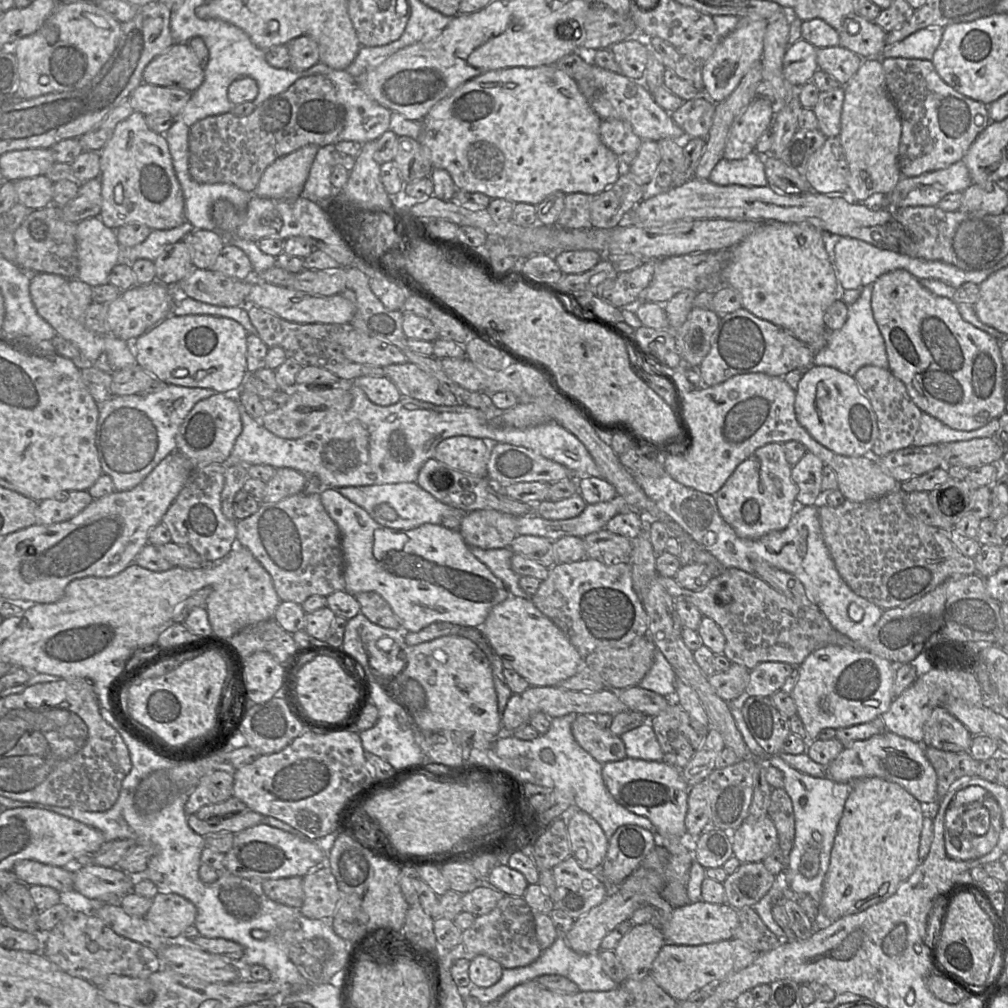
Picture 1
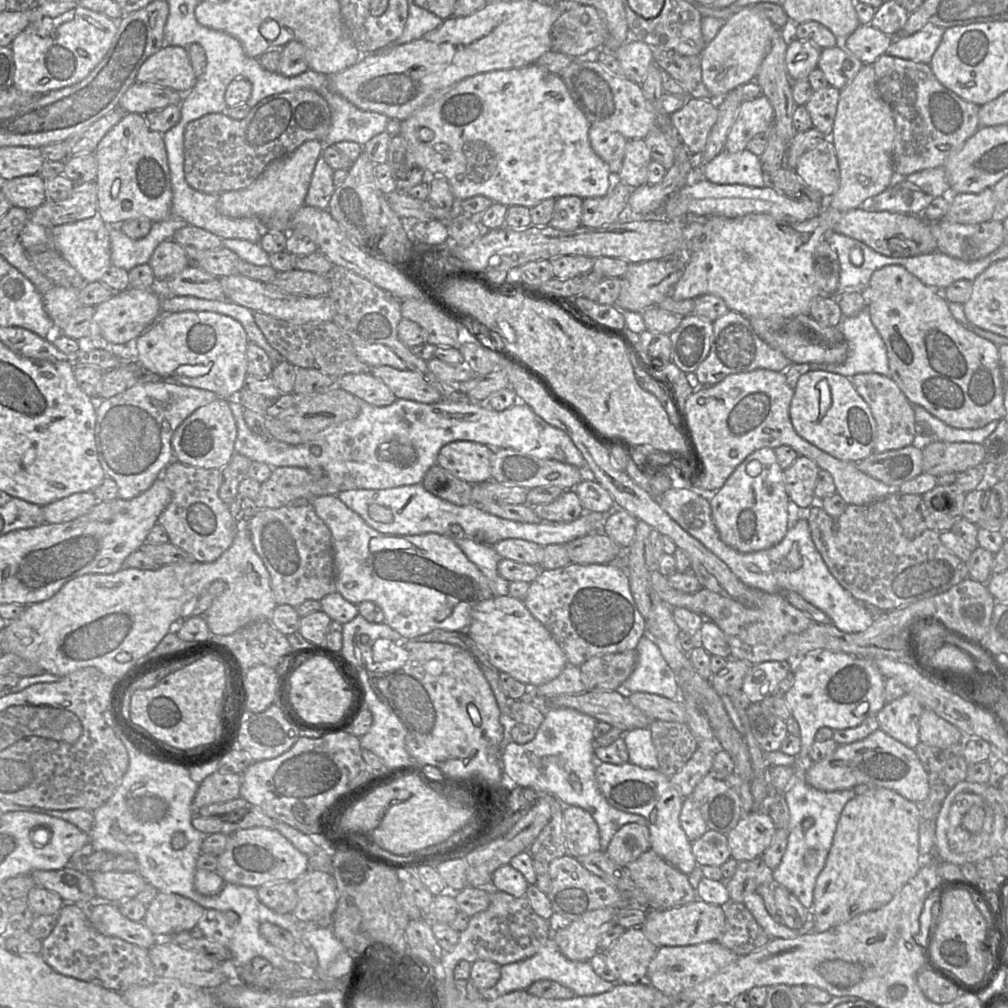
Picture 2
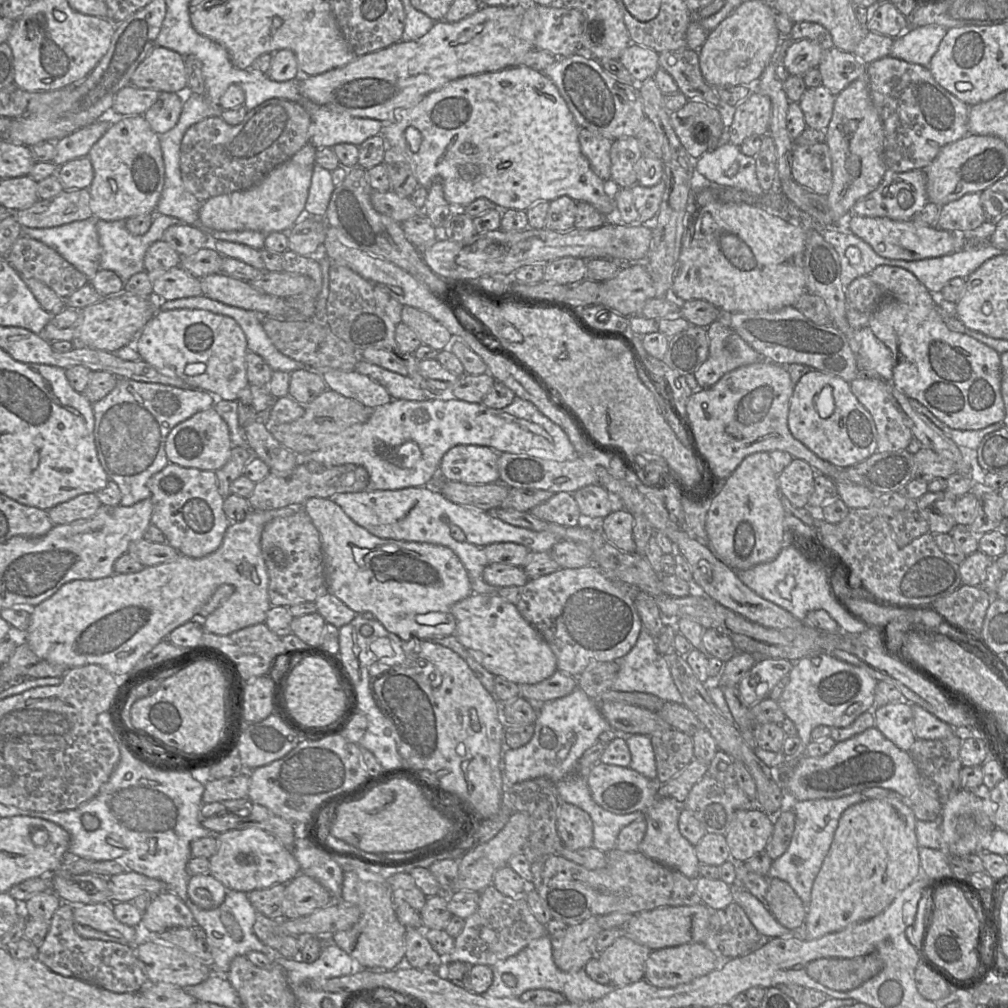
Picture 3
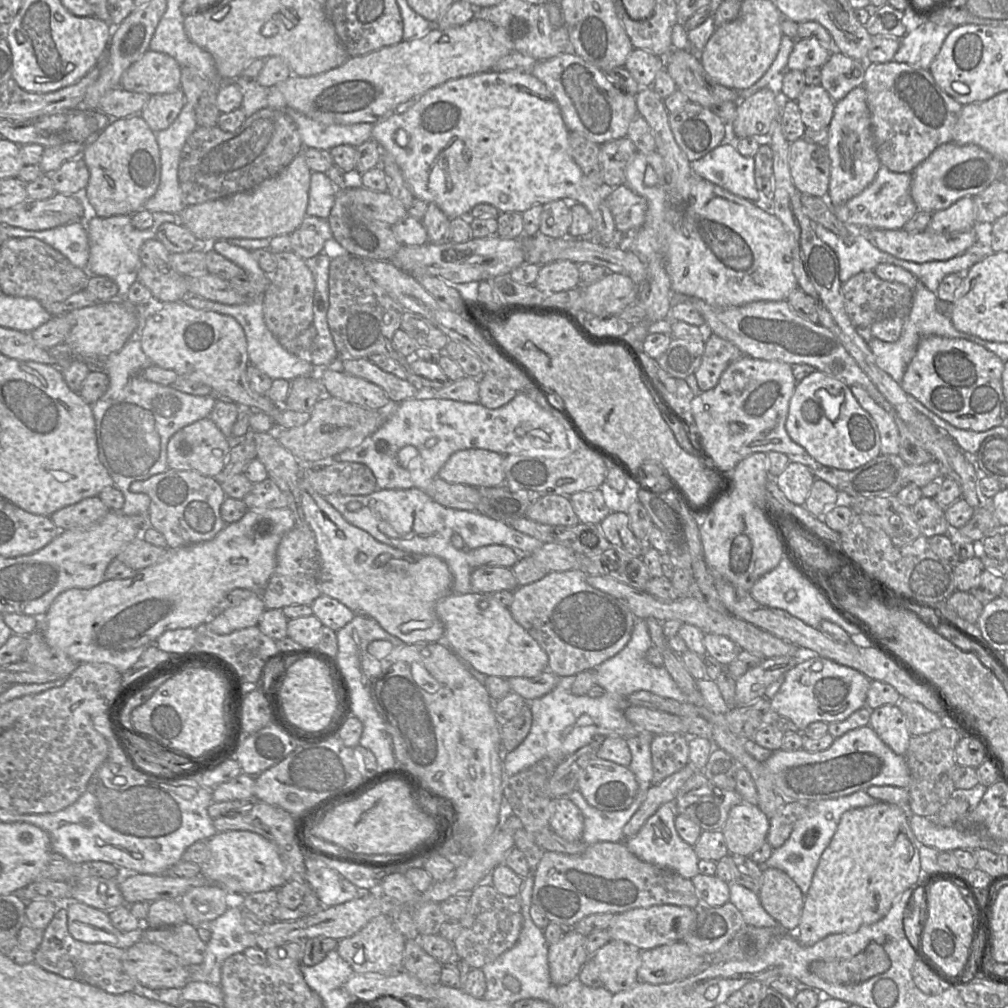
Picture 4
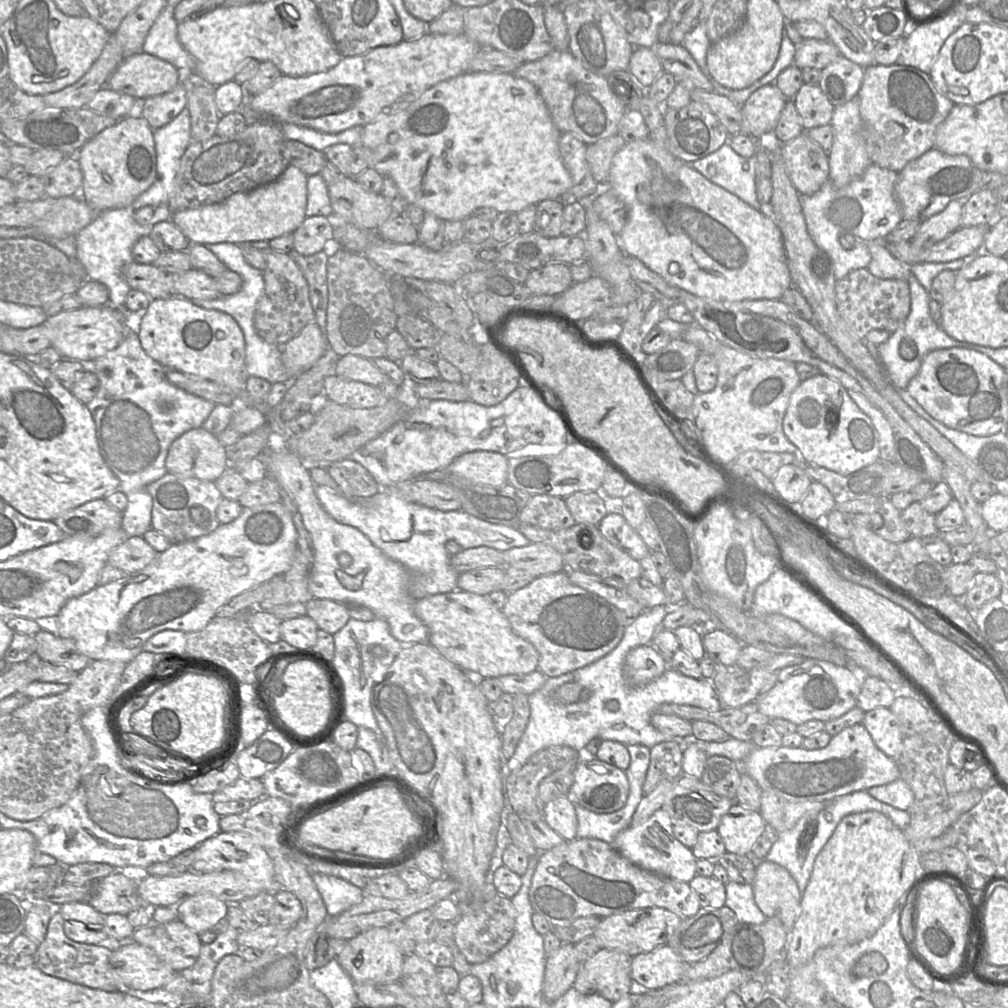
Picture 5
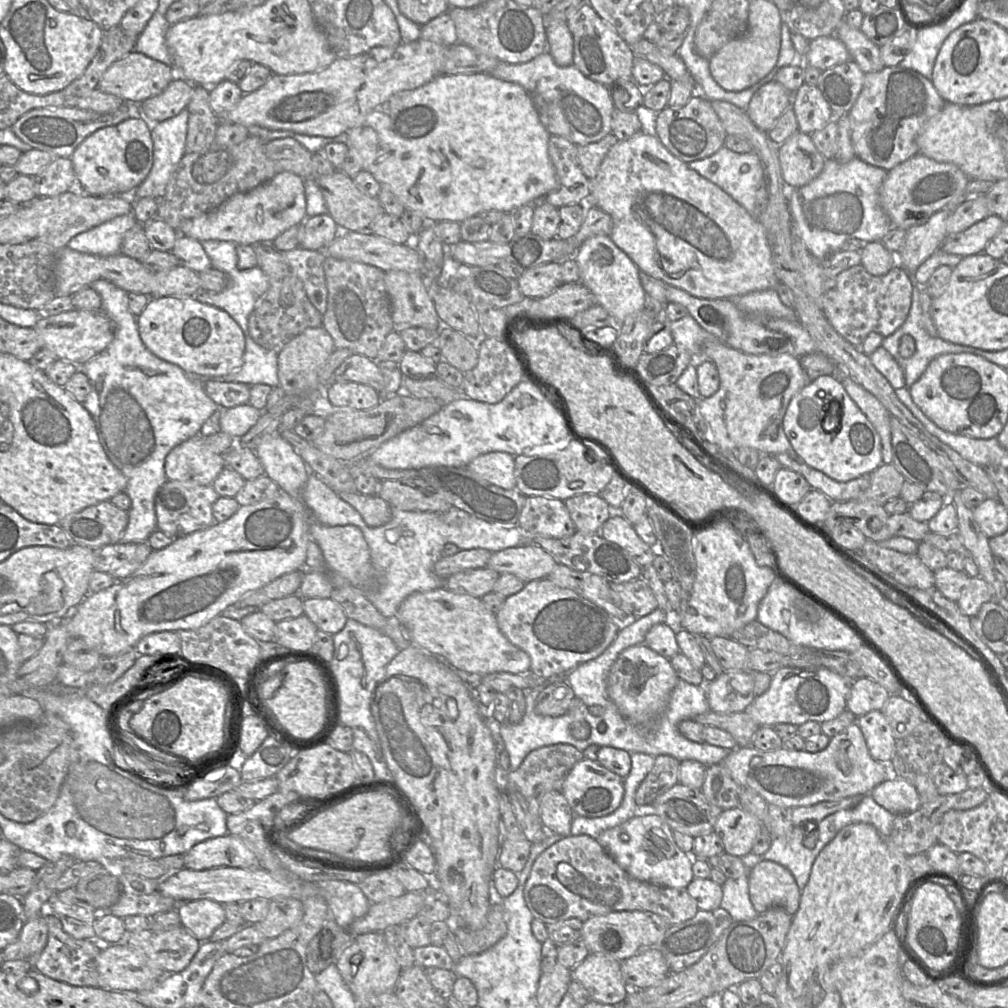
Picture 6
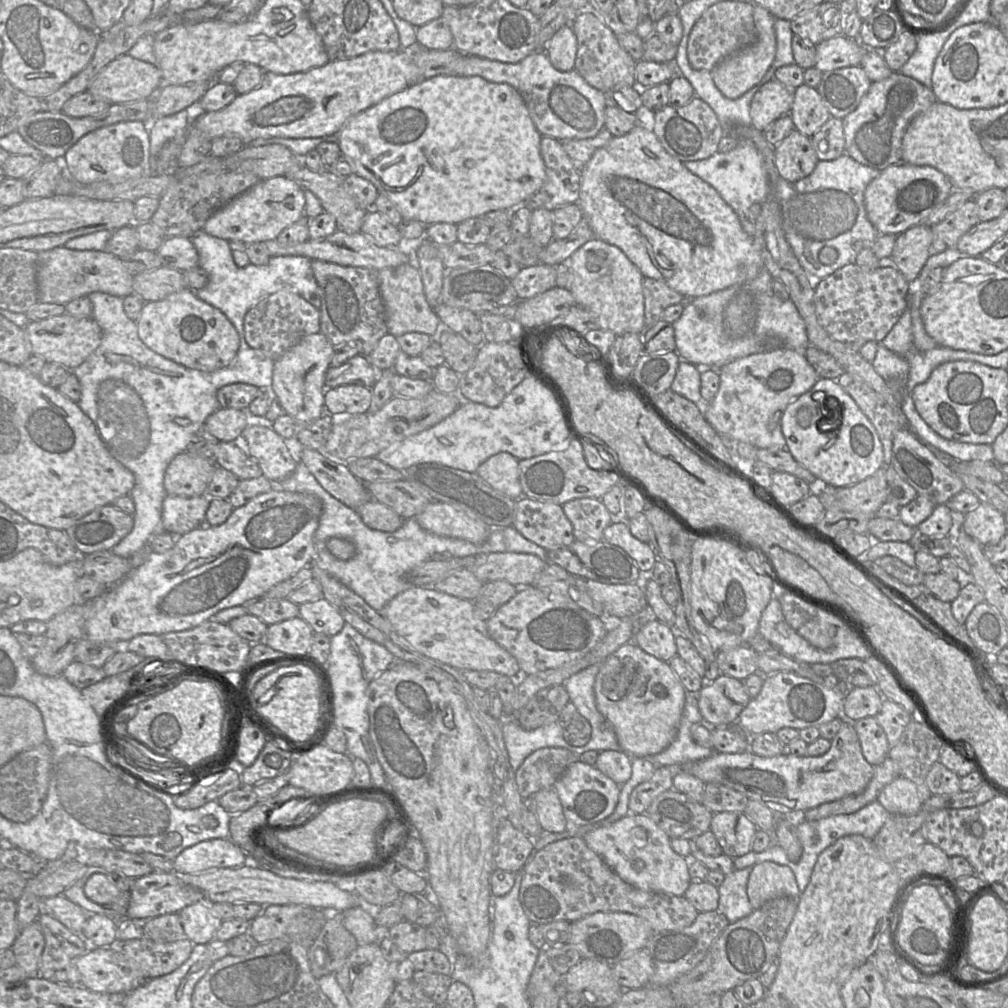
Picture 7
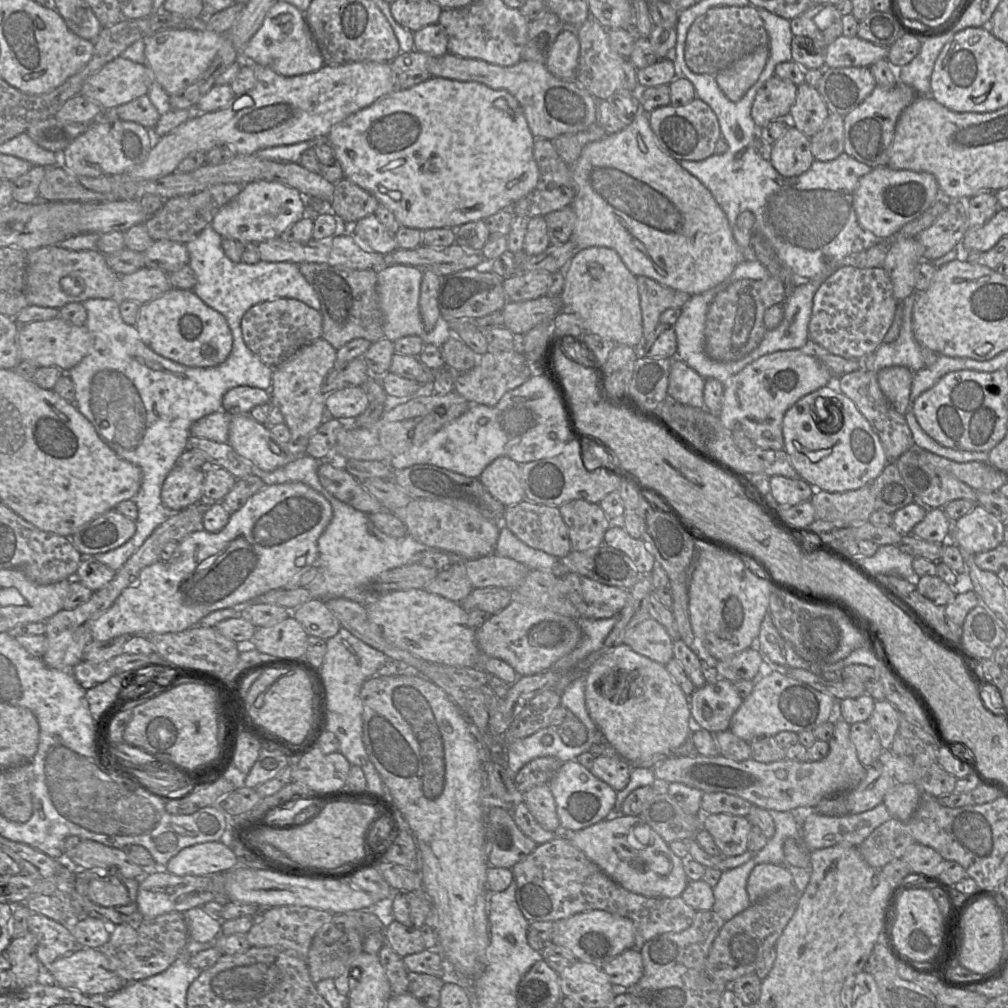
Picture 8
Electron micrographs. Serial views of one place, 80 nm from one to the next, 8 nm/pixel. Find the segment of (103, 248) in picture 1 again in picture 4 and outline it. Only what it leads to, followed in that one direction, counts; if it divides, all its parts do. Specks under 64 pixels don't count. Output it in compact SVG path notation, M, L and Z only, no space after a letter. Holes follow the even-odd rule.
M77 221L40 231L22 228L20 230L34 233L34 238L62 253L76 267L86 269L89 260L89 240L85 221Z

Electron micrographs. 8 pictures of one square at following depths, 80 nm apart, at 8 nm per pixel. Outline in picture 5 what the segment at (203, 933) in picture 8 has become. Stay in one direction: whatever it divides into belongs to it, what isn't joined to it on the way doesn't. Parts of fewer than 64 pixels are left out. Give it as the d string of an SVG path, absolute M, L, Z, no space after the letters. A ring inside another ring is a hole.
M199 894L183 899L176 911L178 919L199 935L222 922L229 906L212 894Z

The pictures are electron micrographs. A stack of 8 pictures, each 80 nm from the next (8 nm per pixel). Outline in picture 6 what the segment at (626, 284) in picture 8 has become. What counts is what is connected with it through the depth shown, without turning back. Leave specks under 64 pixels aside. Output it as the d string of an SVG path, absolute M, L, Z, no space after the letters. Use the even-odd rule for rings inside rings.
M598 235L588 238L579 247L574 255L579 268L580 282L593 294L596 304L602 306L617 322L622 324L625 318L635 312L641 311L646 306L646 293L641 285L639 273L632 259L622 251L608 235Z

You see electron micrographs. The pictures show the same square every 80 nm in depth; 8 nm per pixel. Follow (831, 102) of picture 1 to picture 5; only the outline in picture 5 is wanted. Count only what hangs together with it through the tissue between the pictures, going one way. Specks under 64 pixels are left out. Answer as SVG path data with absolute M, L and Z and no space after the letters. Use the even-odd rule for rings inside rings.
M803 84L792 99L804 131L828 125L832 120L834 106L819 85Z

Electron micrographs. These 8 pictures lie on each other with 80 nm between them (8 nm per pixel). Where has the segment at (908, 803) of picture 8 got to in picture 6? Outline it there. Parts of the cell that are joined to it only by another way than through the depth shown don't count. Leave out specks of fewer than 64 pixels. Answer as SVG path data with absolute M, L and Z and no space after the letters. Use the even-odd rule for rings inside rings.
M889 766L889 777L878 784L871 792L871 797L876 801L877 804L888 810L893 814L906 814L918 810L921 806L919 794L916 788L908 782L906 779L890 773Z

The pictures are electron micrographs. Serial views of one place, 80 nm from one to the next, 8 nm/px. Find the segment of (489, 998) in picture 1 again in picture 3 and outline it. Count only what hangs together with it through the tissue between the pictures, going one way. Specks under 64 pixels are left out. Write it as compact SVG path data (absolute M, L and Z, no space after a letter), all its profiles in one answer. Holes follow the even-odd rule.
M549 935L533 940L520 952L498 961L491 968L493 981L485 995L494 998L518 998L527 990L548 989L561 993L569 1003L579 1004L601 999L615 988L612 984L603 985L593 981L583 968L576 972L561 971L553 961ZM506 973L516 978L516 985L512 988L506 986L502 980L503 974Z

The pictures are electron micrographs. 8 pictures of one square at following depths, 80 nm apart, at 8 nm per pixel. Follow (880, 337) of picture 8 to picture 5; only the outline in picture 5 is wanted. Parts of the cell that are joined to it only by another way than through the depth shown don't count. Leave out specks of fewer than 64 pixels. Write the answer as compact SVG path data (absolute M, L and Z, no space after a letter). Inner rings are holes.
M867 268L850 272L837 281L835 298L838 313L865 342L870 330L885 330L892 334L905 322L910 312L910 288L908 281L897 279L879 279L872 275Z

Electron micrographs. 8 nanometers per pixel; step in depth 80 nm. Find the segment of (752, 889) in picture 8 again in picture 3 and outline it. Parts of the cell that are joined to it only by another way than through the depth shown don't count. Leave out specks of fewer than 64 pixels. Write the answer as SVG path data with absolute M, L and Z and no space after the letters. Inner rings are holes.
M769 878L766 902L769 911L784 927L796 930L805 924L807 906L789 883Z

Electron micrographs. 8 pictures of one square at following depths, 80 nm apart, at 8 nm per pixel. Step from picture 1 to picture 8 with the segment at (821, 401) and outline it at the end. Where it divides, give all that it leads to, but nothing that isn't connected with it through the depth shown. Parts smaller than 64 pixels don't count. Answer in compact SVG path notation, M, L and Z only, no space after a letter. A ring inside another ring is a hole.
M835 380L805 395L786 411L782 434L784 450L798 477L816 487L816 490L831 493L857 490L872 483L888 464L880 438L855 403L837 389ZM818 397L823 399L818 405L826 404L822 416L827 417L830 413L826 412L828 409L836 409L841 413L841 426L839 423L837 430L827 429L824 432L819 429L815 411L815 399Z

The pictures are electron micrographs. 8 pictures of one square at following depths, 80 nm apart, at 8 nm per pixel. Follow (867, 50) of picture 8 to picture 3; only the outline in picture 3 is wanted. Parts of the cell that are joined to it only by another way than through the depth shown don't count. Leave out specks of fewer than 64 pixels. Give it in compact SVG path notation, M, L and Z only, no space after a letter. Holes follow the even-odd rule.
M808 39L793 40L783 58L783 74L803 76L818 67L825 51Z

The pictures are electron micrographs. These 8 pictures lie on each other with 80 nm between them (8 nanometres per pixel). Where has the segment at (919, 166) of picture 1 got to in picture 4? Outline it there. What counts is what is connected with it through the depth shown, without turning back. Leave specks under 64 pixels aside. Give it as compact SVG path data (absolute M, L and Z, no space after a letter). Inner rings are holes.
M894 60L867 63L863 87L881 165L895 173L910 173L937 147L952 141L962 105L945 93L929 70Z

